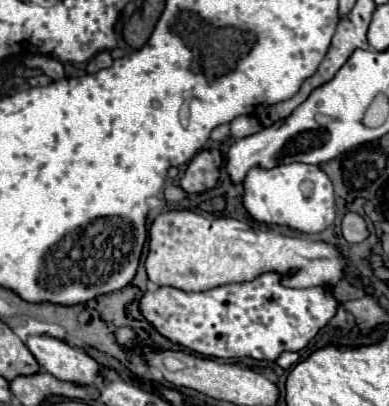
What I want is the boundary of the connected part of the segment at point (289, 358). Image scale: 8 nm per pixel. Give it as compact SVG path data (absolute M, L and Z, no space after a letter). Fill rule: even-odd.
M281 352L281 354L279 354L279 358L277 358L275 362L277 362L281 368L289 370L289 368L291 368L291 366L295 366L299 360L301 360L301 356L299 356L297 352Z

